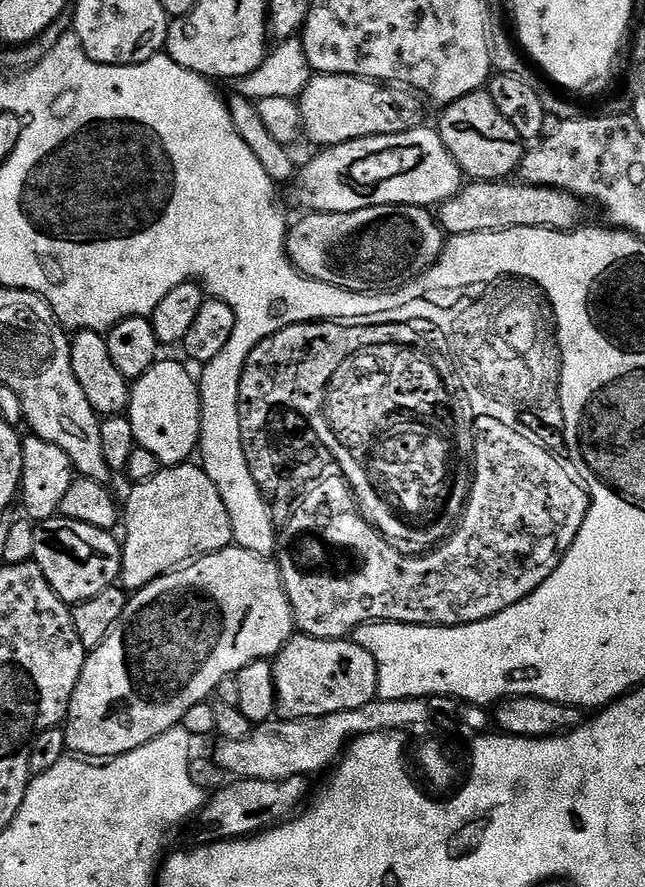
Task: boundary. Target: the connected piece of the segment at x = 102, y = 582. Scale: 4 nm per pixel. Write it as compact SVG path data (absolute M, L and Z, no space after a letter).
M59 514L49 520L42 520L36 524L34 530L34 554L32 559L46 574L46 582L69 604L75 606L84 600L94 598L94 594L102 594L102 590L113 587L120 578L120 553L122 544L115 540L112 532L103 532L94 526L86 526L86 522L74 522Z

